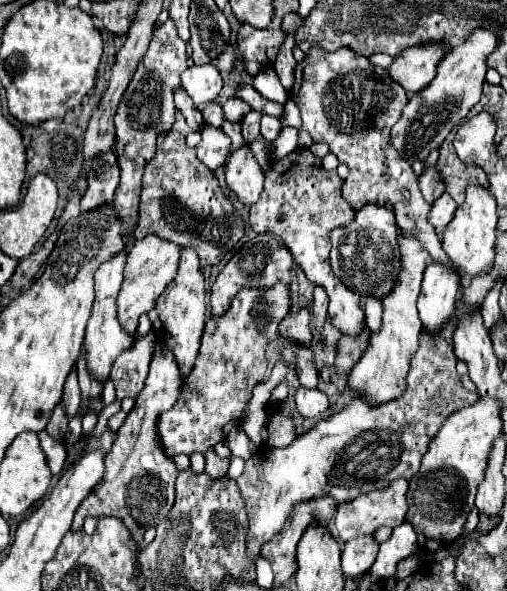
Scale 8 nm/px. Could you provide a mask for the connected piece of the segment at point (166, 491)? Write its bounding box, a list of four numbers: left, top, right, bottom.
[71,354,185,546]

